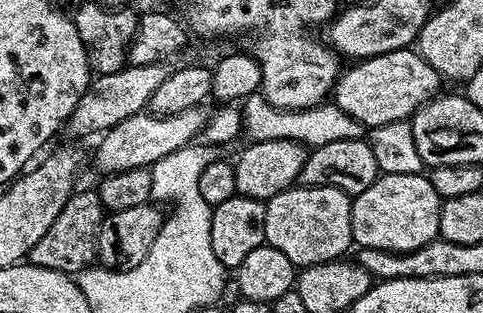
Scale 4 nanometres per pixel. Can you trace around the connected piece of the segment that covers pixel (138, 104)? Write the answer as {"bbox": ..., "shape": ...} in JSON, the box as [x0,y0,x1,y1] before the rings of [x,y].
{"bbox":[65,62,171,136],"shape":[[[162,62],[148,66],[130,64],[112,74],[95,75],[80,102],[76,102],[66,122],[65,131],[71,132],[74,136],[90,136],[93,132],[105,134],[109,128],[116,126],[116,122],[132,118],[149,105],[152,94],[156,94],[156,89],[160,87],[160,82],[164,82],[164,78],[170,76],[171,69],[166,67],[167,65]]]}

